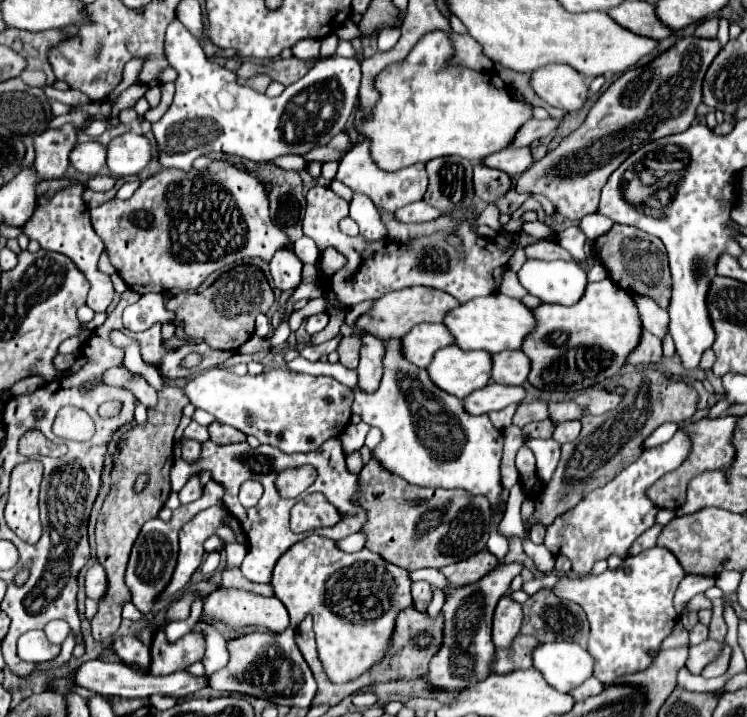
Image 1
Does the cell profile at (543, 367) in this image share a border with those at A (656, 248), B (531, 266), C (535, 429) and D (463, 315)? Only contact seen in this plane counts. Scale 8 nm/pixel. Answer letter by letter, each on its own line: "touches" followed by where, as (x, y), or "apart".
A: touches (618, 285)
B: touches (572, 303)
C: apart
D: touches (531, 330)

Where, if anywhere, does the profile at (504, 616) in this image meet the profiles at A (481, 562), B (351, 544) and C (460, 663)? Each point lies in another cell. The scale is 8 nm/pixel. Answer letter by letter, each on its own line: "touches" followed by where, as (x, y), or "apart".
A: apart
B: apart
C: touches (492, 620)

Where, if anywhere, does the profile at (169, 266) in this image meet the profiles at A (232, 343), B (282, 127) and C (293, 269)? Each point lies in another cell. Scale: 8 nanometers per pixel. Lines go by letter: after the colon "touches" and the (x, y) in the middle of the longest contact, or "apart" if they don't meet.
A: touches (234, 266)
B: touches (178, 168)
C: touches (277, 250)

